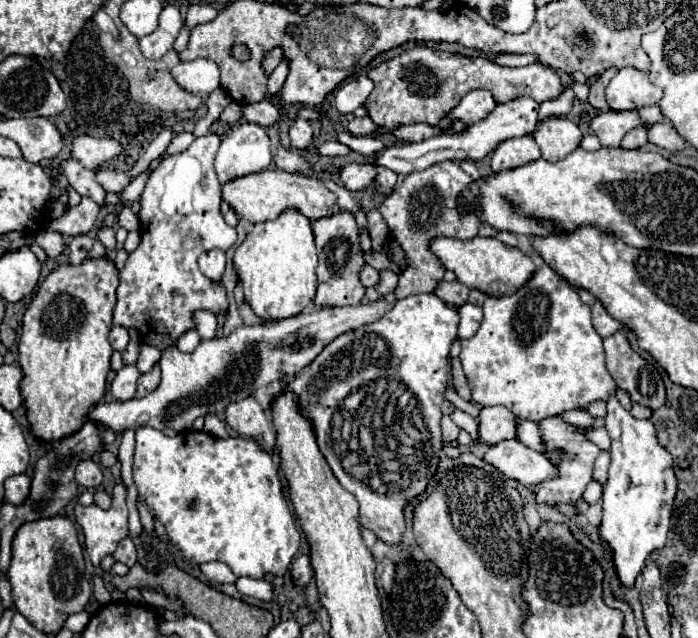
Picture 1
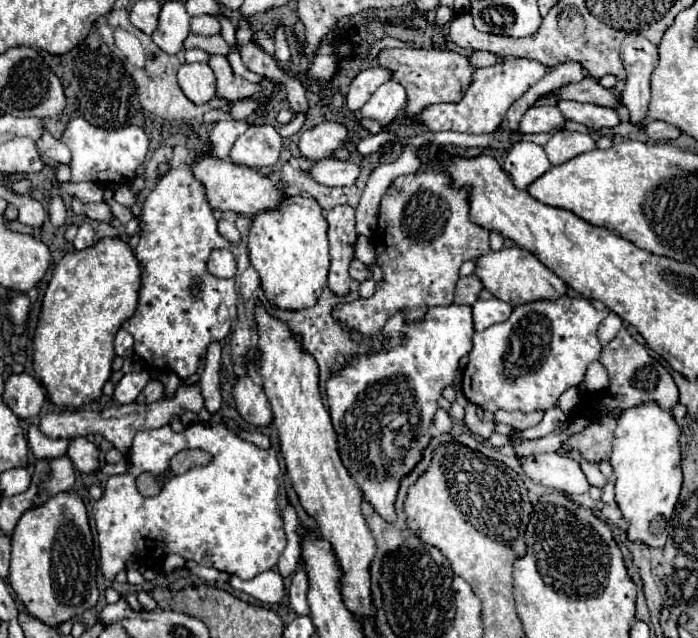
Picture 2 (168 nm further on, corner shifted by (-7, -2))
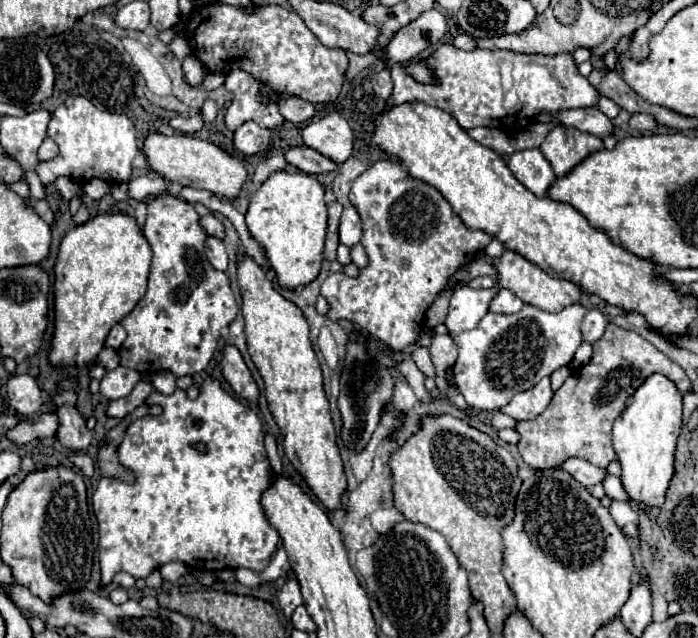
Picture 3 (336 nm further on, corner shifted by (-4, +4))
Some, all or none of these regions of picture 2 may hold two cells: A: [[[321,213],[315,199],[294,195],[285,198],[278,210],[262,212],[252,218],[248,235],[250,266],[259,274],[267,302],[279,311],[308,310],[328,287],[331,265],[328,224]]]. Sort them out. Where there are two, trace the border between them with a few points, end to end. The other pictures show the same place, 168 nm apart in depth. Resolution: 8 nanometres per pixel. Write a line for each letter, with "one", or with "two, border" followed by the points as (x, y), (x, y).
A: one

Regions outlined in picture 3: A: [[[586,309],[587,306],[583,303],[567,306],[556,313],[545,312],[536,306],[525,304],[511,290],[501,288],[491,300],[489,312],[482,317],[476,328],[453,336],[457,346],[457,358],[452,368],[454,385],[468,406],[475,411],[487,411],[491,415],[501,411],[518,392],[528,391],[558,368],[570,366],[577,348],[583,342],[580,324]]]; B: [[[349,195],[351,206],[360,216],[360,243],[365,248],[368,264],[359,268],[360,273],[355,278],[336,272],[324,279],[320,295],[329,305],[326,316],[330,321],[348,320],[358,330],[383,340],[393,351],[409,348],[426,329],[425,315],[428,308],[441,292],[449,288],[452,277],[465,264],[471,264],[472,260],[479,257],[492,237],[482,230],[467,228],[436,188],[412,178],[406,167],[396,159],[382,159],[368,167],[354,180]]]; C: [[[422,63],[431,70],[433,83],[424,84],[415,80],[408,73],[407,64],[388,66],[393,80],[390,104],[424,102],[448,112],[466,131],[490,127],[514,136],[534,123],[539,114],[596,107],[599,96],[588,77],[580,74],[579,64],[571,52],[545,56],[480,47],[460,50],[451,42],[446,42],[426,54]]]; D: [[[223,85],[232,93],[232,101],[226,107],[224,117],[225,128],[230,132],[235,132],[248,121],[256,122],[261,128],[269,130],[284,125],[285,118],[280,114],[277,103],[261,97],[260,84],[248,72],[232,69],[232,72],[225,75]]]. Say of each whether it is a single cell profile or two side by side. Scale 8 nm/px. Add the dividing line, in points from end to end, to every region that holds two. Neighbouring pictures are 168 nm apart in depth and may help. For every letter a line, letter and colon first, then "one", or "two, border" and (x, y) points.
A: two, border (525, 305), (514, 313), (489, 311)
B: one
C: one
D: one

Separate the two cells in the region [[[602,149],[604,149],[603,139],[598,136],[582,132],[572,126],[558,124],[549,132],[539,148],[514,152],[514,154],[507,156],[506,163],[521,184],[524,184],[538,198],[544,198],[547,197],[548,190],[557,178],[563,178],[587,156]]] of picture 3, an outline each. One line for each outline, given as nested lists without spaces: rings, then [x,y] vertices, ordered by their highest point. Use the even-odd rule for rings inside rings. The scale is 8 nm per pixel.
[[[556,125],[539,147],[557,178],[563,178],[587,156],[604,149],[603,139],[572,126]]]
[[[539,148],[514,152],[507,156],[506,163],[516,179],[538,198],[547,197],[548,190],[557,180],[554,169]]]

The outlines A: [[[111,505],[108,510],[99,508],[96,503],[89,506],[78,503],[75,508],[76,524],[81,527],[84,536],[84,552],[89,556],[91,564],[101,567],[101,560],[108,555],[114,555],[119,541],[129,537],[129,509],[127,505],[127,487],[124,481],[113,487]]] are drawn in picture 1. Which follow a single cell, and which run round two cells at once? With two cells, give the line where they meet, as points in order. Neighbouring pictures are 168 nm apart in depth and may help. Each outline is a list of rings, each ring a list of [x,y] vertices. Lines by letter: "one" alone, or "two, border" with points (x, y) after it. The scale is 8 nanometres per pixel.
A: one

